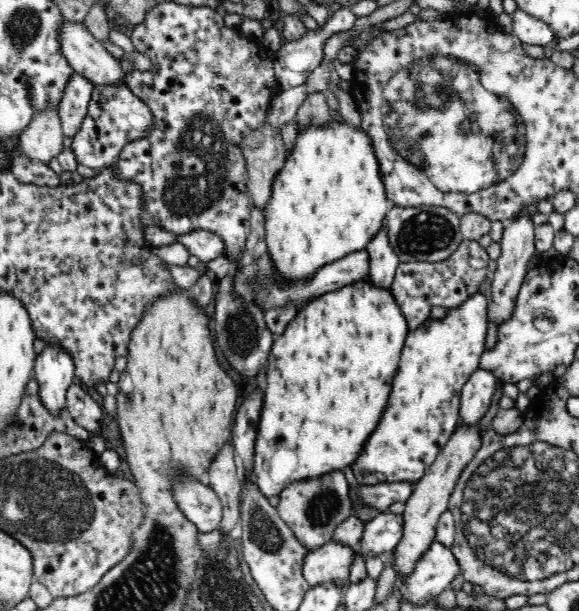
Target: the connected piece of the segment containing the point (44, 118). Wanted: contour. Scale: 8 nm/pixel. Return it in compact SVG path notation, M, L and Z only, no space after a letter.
M52 104L36 112L19 135L27 157L45 165L63 151L64 138L59 108Z

